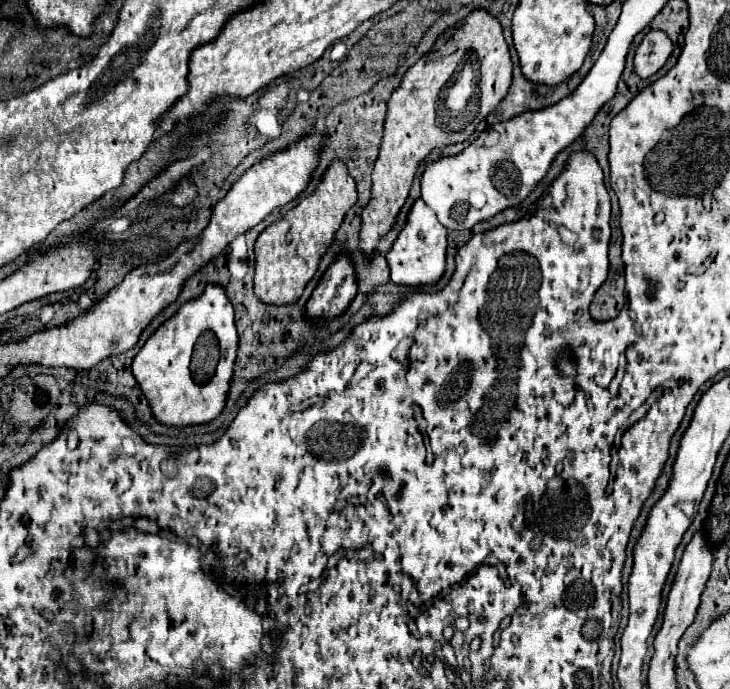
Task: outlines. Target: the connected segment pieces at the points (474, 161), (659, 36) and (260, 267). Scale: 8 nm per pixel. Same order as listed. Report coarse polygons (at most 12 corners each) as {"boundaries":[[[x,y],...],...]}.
{"boundaries":[[[587,75],[559,103],[427,165],[421,199],[471,229],[527,199],[613,99]],[[649,31],[635,53],[635,73],[649,79],[665,67],[673,43]],[[343,163],[255,243],[255,295],[297,303],[357,189]]]}

